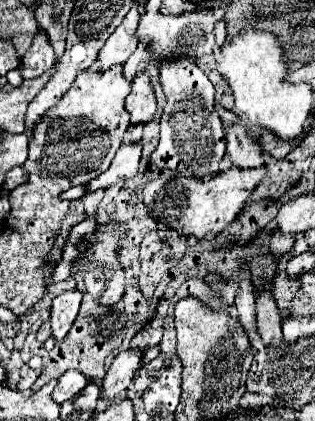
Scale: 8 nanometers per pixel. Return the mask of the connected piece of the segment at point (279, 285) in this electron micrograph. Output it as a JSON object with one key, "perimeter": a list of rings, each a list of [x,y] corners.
{"perimeter":[[[279,257],[279,267],[277,267],[277,273],[275,273],[275,279],[273,279],[273,297],[277,301],[277,307],[279,307],[279,313],[281,317],[287,317],[287,313],[291,313],[291,301],[299,289],[299,281],[293,281],[287,271],[285,271],[285,265],[289,257]]]}

